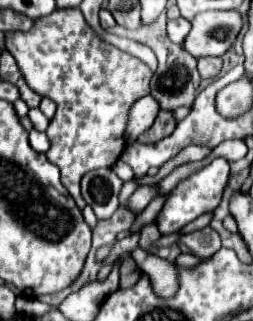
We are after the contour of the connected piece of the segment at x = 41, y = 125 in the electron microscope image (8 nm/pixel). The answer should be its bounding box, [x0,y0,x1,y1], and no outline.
[28,107,48,131]

